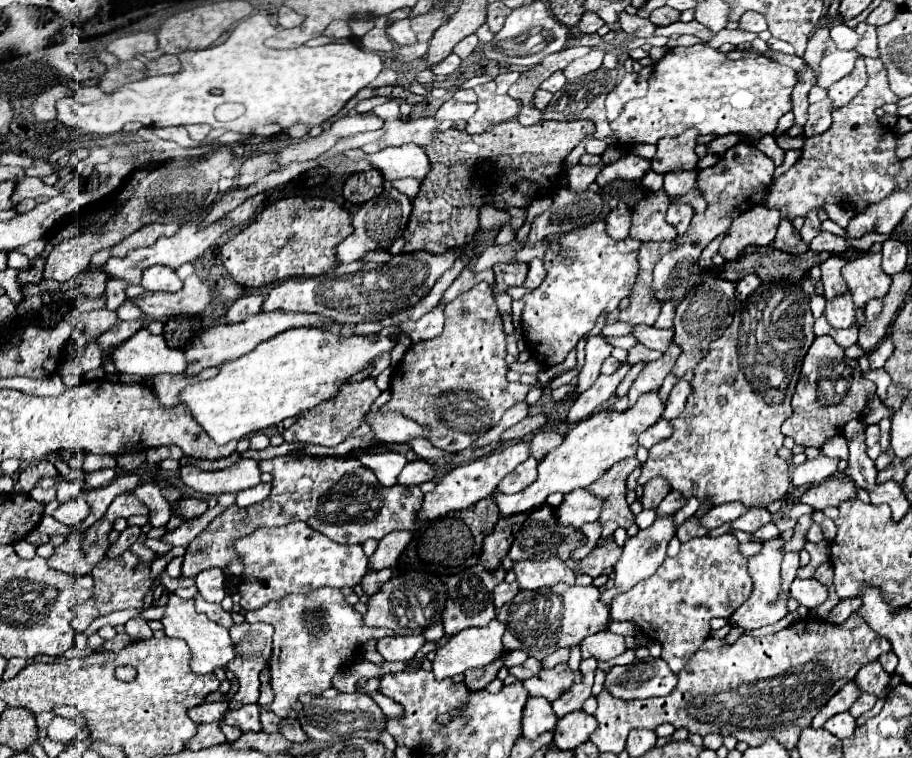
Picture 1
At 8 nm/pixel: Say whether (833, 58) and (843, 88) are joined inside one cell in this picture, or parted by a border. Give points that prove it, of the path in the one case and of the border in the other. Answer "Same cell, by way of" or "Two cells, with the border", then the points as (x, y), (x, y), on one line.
Two cells, with the border (828, 83), (836, 82), (838, 81), (838, 79), (844, 77), (844, 75), (848, 75), (849, 72), (852, 72), (857, 56), (859, 54)

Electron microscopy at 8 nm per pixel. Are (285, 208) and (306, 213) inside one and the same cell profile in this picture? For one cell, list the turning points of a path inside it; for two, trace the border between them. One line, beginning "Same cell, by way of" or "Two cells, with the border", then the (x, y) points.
Same cell, by way of (295, 212)

